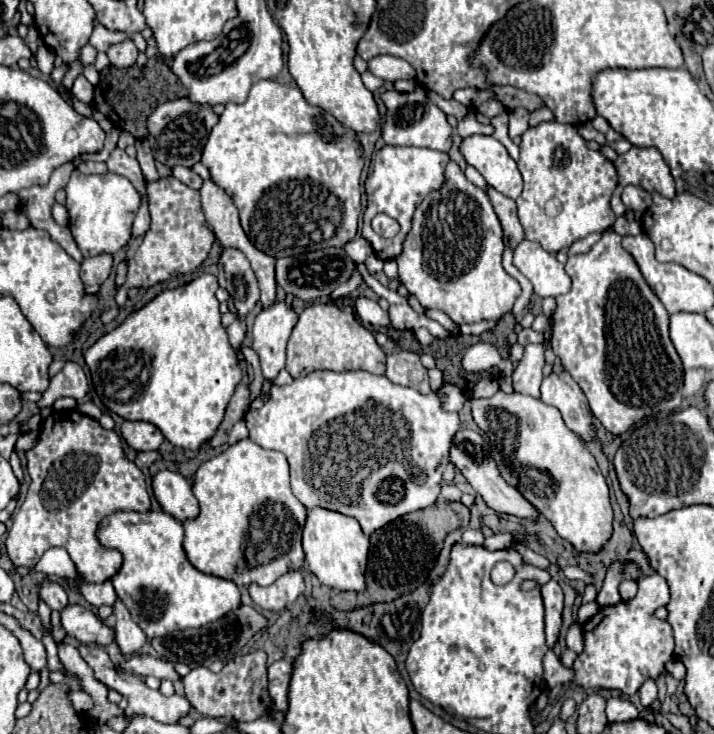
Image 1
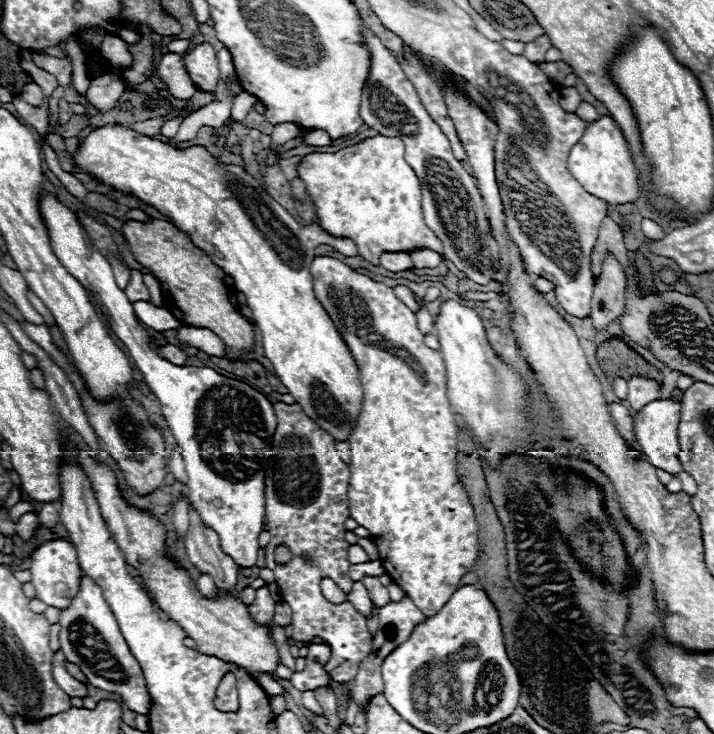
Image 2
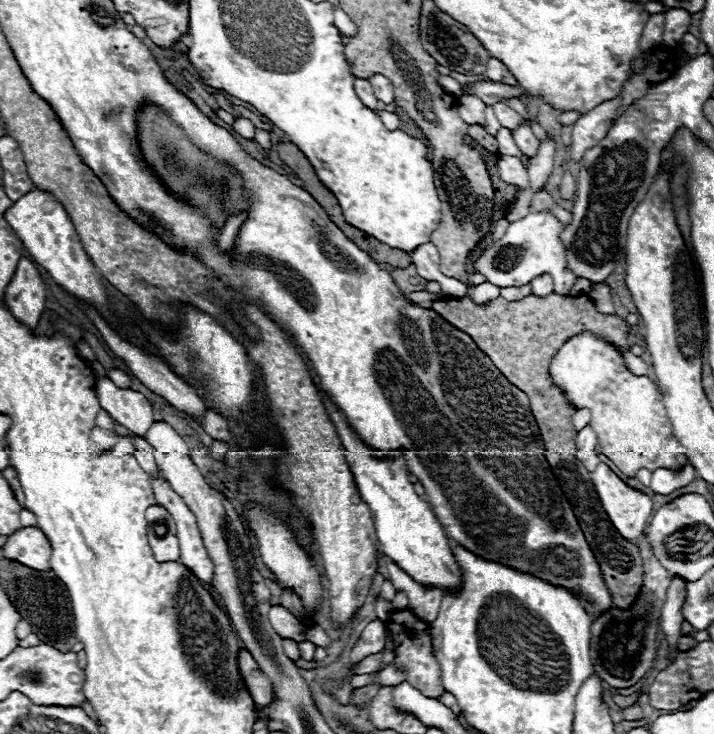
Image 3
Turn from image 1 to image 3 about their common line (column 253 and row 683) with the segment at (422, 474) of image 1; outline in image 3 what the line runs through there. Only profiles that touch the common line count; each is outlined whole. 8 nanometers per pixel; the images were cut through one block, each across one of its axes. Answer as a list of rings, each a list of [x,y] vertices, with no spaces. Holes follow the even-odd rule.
[[[412,610],[394,612],[386,624],[388,624],[390,632],[394,632],[392,638],[394,638],[394,646],[396,646],[396,660],[398,660],[398,664],[402,664],[406,668],[408,682],[414,688],[418,688],[424,696],[430,696],[430,698],[440,696],[444,692],[444,688],[442,688],[442,682],[440,682],[440,666],[438,666],[434,652],[432,652],[428,624],[422,622]]]

